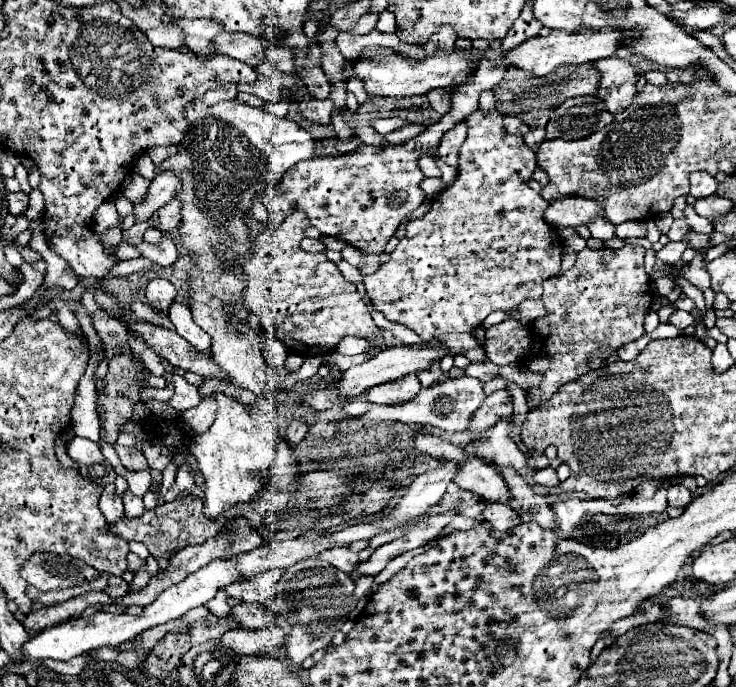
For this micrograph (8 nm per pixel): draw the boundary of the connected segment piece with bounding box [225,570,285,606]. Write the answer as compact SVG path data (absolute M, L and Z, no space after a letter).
M267 570L267 572L261 572L249 580L243 580L243 582L235 582L231 586L225 588L225 592L233 598L239 598L241 602L259 602L261 606L269 604L275 590L273 590L273 584L281 578L285 570Z

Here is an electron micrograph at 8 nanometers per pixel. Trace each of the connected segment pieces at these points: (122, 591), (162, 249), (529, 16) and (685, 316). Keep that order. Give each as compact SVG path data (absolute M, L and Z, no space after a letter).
M107 576L107 580L109 580L109 586L105 592L111 598L119 598L119 596L125 596L129 592L129 584L121 576Z
M163 234L161 244L157 244L157 246L151 246L151 244L143 242L143 244L136 245L135 247L141 250L141 254L145 258L151 258L159 266L173 266L175 260L177 260L177 256L179 256L173 240L167 234Z
M525 2L519 20L513 24L513 28L509 30L509 34L507 34L505 40L501 42L501 52L509 52L511 48L517 48L519 44L523 44L525 40L529 40L531 36L537 36L541 28L543 28L543 24L539 24L539 22L533 18L531 2Z
M675 310L675 312L671 314L671 318L669 318L669 324L677 326L679 330L685 330L687 326L691 326L691 324L693 324L693 318L691 318L691 314L689 314L689 312Z

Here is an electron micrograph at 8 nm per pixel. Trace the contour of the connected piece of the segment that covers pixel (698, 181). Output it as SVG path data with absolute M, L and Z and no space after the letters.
M693 172L691 174L691 194L695 198L705 198L717 192L717 180L707 172Z

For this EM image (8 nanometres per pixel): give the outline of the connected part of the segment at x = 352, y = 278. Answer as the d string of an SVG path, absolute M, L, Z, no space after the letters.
M345 261L338 264L338 268L343 274L343 277L352 284L356 285L359 282L363 282L364 276L361 274L358 268L351 266Z

